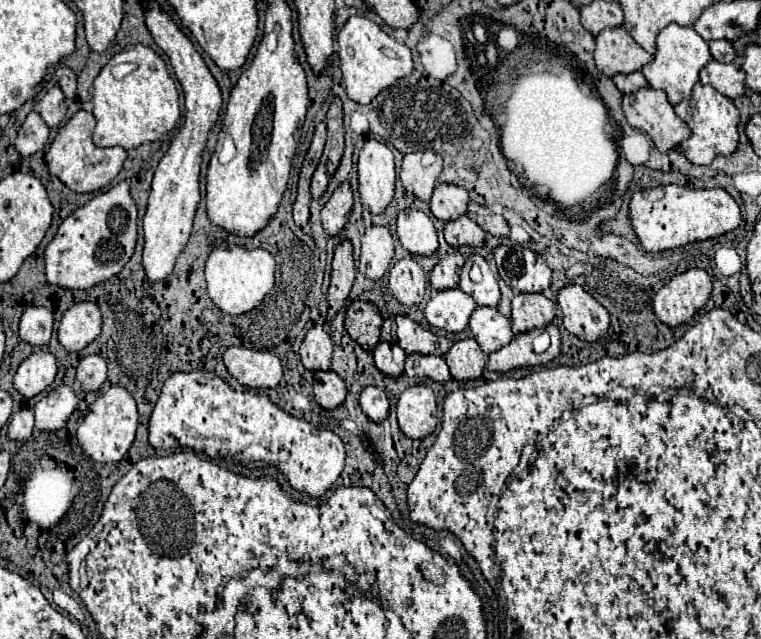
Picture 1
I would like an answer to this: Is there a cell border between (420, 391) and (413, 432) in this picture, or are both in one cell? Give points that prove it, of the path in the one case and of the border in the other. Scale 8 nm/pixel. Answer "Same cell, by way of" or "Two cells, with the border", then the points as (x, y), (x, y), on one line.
Same cell, by way of (423, 411)

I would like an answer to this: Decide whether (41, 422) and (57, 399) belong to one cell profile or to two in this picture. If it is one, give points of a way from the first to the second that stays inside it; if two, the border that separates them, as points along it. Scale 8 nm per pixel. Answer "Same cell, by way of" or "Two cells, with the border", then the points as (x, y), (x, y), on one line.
Same cell, by way of (56, 415)

